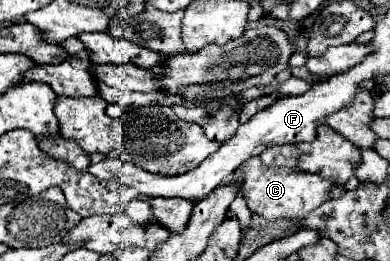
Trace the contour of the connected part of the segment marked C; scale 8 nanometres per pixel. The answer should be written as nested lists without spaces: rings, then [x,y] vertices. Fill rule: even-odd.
[[[259,158],[247,160],[247,164],[241,164],[237,174],[245,176],[245,184],[241,186],[241,194],[247,200],[247,206],[253,214],[263,216],[265,220],[301,220],[311,210],[319,208],[325,200],[329,200],[329,194],[333,188],[337,188],[335,180],[323,180],[319,176],[311,176],[305,172],[295,172],[293,168],[287,170],[269,170],[263,168]]]

